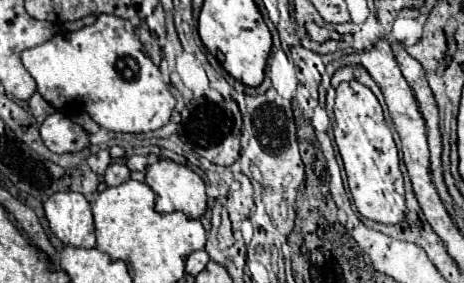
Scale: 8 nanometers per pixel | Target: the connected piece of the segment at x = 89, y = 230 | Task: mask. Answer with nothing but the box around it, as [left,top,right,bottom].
[43,192,95,246]

